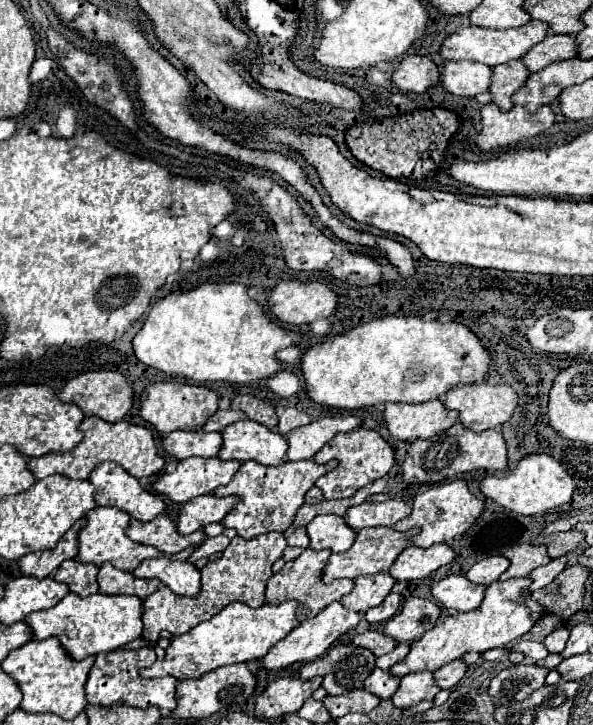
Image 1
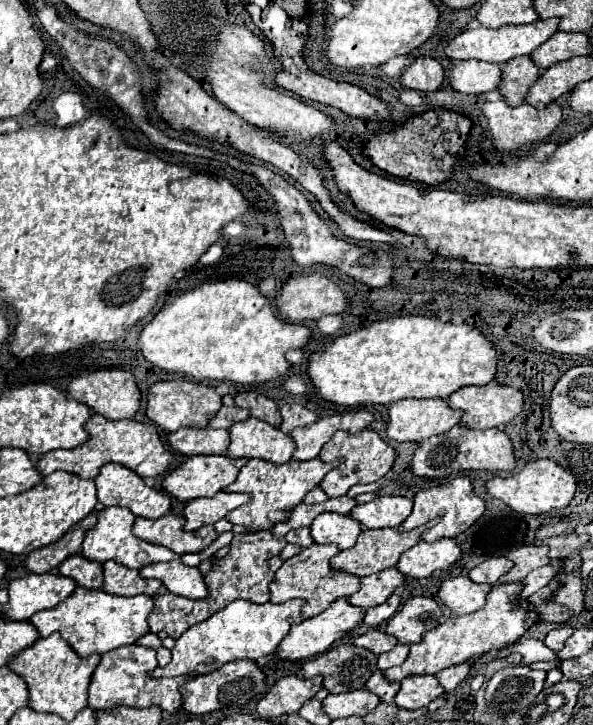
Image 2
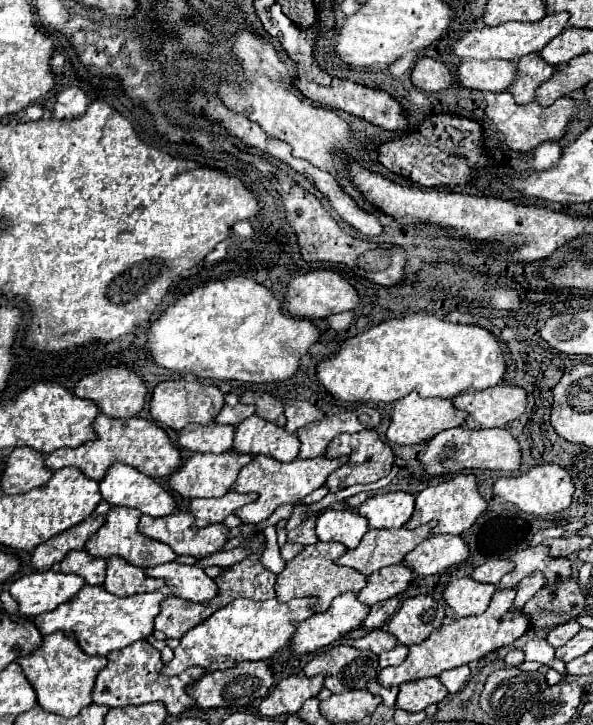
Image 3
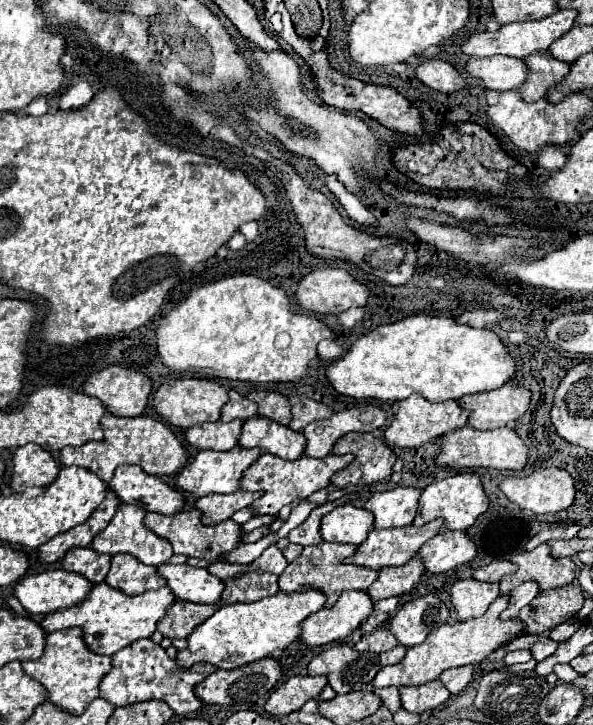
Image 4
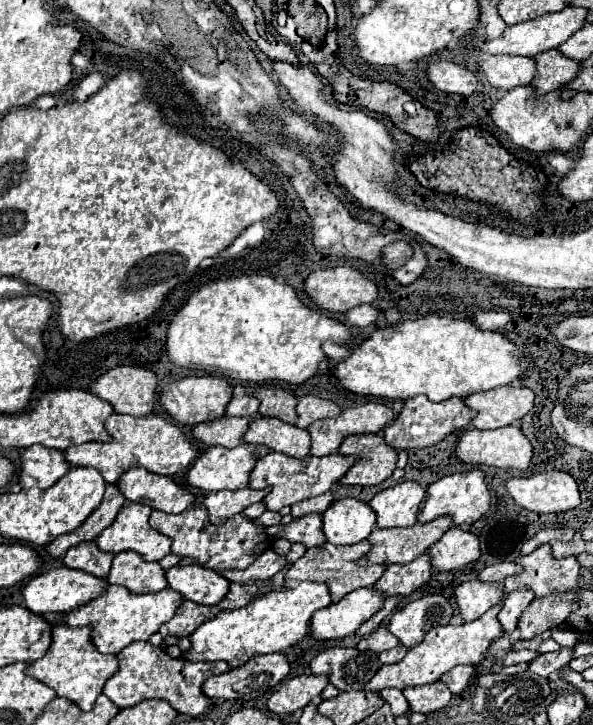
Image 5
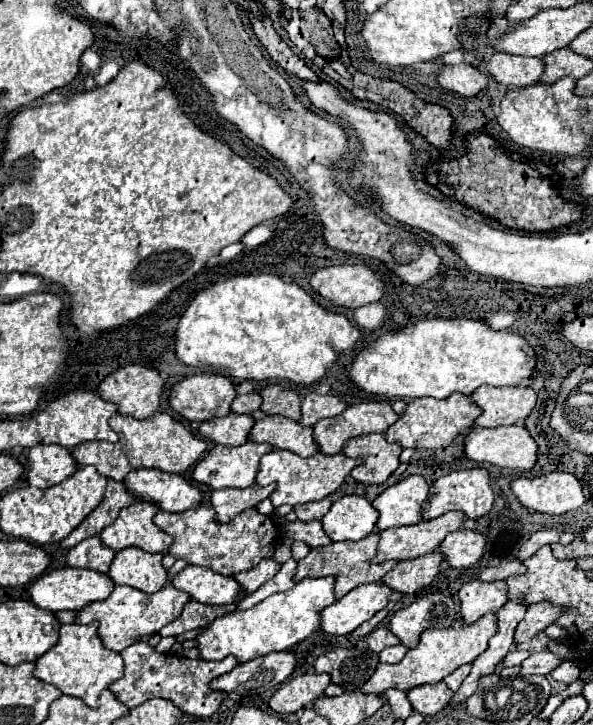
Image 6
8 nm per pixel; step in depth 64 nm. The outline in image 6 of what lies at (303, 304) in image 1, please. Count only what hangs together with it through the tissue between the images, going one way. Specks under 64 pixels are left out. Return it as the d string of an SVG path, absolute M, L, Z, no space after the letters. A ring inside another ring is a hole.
M340 264L322 268L312 274L310 286L324 300L348 310L378 302L384 294L384 284L364 264Z

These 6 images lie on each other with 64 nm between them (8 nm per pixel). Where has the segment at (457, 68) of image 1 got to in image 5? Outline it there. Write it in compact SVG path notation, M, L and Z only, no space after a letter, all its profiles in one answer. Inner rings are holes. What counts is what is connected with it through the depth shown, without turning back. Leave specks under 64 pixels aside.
M486 56L486 58L478 60L478 70L484 72L490 86L502 88L502 90L512 90L516 86L528 86L532 82L532 78L536 74L536 64L532 58L524 58L524 56Z

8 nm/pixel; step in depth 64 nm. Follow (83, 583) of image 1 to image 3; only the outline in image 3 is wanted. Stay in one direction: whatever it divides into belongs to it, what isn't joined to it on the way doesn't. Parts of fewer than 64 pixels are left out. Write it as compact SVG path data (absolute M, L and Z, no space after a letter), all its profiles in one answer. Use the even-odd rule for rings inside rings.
M68 552L68 556L60 562L60 572L64 574L76 574L80 576L86 584L92 586L102 586L104 576L106 576L106 560L94 558L88 552Z

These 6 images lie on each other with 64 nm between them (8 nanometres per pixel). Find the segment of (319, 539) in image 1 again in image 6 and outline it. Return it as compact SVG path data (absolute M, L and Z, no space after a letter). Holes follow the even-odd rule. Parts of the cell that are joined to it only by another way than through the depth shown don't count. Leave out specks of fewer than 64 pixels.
M344 496L332 504L332 508L322 518L324 532L332 538L332 542L342 540L362 540L366 538L378 520L378 512L374 506L362 496Z

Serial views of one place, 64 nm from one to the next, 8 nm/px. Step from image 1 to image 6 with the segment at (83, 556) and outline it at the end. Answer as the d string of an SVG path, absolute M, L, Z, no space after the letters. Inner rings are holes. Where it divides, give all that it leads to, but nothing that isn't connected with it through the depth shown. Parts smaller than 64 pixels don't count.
M132 502L120 510L118 518L110 526L102 530L102 544L116 552L136 546L150 554L166 554L172 544L172 536L164 534L152 522L156 512L158 508L152 502Z

